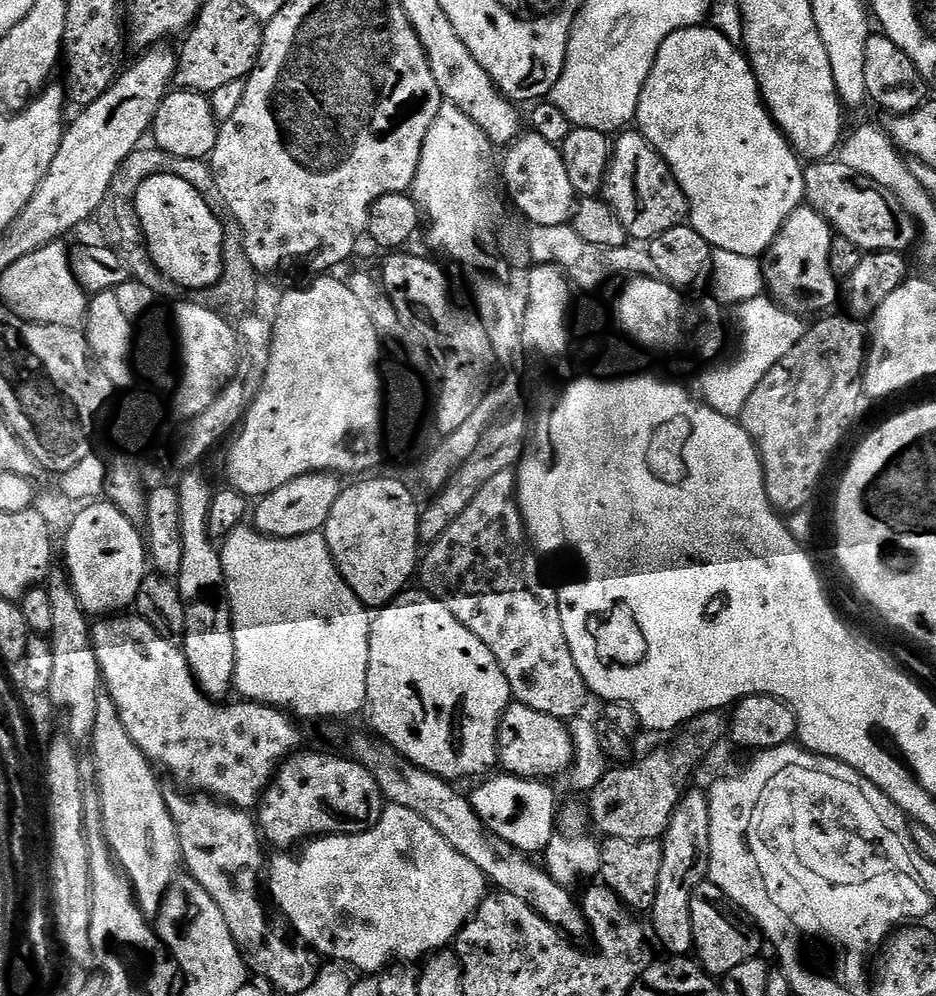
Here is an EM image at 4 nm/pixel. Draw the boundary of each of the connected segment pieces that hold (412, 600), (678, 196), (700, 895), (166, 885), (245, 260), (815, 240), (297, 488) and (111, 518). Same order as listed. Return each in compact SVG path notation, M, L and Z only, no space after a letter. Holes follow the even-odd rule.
M423 590L412 591L401 592L400 595L396 596L389 604L385 604L372 616L370 658L366 670L366 702L364 703L363 715L368 716L368 724L373 728L369 729L383 743L390 745L405 760L409 760L415 768L426 770L430 774L440 776L443 780L449 782L468 780L471 776L480 776L476 778L487 777L498 764L496 735L500 729L500 719L514 700L510 690L510 682L506 682L506 674L502 674L502 666L498 666L494 654L490 654L490 650L486 650L482 641L473 632L466 630L466 626L462 626L462 622L458 622L458 618L454 618L454 614L450 614L450 610L446 610L446 606L442 606L442 602L438 602L438 598L434 598L430 593Z
M624 130L615 137L602 196L614 210L618 222L626 226L633 241L652 241L664 231L683 225L690 216L688 200L680 184L665 160L653 150L652 144L639 130Z
M700 884L690 898L690 922L694 930L692 946L695 959L713 978L724 976L734 966L761 955L762 933L751 919L745 918L727 899L719 895L708 896L709 885Z
M106 694L97 698L91 744L92 764L96 767L94 787L100 802L104 841L113 860L132 884L132 893L136 895L141 912L145 917L155 917L182 868L178 830L164 801L164 788L156 777L157 769L142 754L134 738L126 734L126 726L122 726L122 718Z
M147 146L136 149L127 156L126 161L115 172L114 178L111 179L111 187L107 190L106 197L101 202L96 215L88 222L80 223L76 227L75 239L84 245L92 247L101 247L105 240L106 226L104 224L106 210L120 198L124 196L124 192L133 192L137 194L144 179L144 166L148 177L154 176L154 170L162 171L162 166L166 164L166 173L172 176L179 176L183 180L190 182L203 195L204 200L214 210L214 214L219 218L221 226L223 226L223 264L224 271L221 272L218 283L210 288L195 289L192 294L193 301L198 302L205 307L214 311L219 311L235 318L234 316L249 315L253 311L255 304L255 293L258 292L257 276L259 272L246 255L245 234L242 232L242 224L238 222L238 218L234 215L234 210L227 199L221 193L218 182L215 181L212 169L203 160L178 158L176 155L166 154L160 148L155 146Z
M801 206L788 215L788 221L780 227L774 244L776 272L782 281L778 288L779 294L792 304L798 303L800 296L804 300L813 300L816 304L810 305L808 310L815 316L821 315L823 311L831 311L832 304L837 302L840 294L840 280L833 272L829 260L833 237L832 227L822 214L818 214L813 208ZM818 304L822 304L824 310Z
M308 472L259 497L257 504L260 505L256 508L254 521L256 531L265 536L305 536L310 532L320 532L342 491L342 484L336 480L339 479L332 474Z
M92 502L72 520L64 536L64 564L68 583L92 618L131 609L146 575L146 541L141 529L109 502Z

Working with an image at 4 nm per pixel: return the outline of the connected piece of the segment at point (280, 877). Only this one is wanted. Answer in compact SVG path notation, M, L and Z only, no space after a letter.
M397 804L385 807L380 816L380 821L373 828L367 828L364 832L357 832L355 836L318 836L307 841L300 850L301 852L297 856L294 854L295 851L280 850L275 853L277 856L273 860L271 857L267 861L267 895L270 900L270 895L272 895L272 900L276 903L277 910L288 919L289 926L301 936L299 939L307 947L321 957L329 956L332 959L329 961L339 962L344 966L353 964L360 971L360 974L375 974L387 969L395 961L392 960L395 956L400 959L397 960L400 962L408 962L404 960L417 960L417 962L420 962L431 956L432 953L440 951L441 948L449 947L465 924L475 916L477 908L479 908L486 895L486 887L484 888L486 877L484 872L478 866L474 866L474 862L470 862L470 858L464 858L458 850L454 850L454 846L450 846L450 842L446 842L446 838L442 838L442 834L438 834L438 830L434 830L434 826L430 826L430 822L426 822L426 818L414 814L414 810L406 810Z

